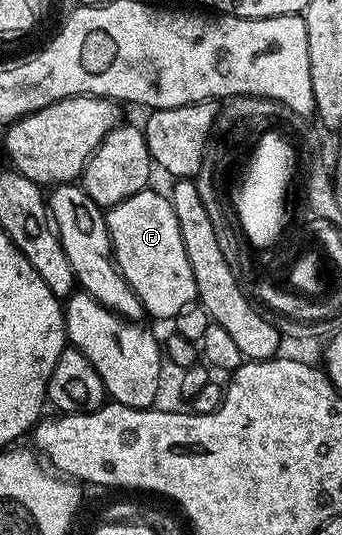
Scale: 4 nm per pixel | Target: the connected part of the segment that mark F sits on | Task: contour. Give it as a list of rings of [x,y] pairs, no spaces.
[[[146,187],[137,194],[123,198],[117,205],[110,206],[105,213],[105,222],[109,228],[117,269],[125,276],[135,295],[139,295],[141,306],[150,318],[175,318],[197,301],[195,275],[191,272],[191,263],[187,263],[187,251],[183,251],[183,237],[179,235],[179,221],[175,219],[173,204],[169,202],[168,196]]]

